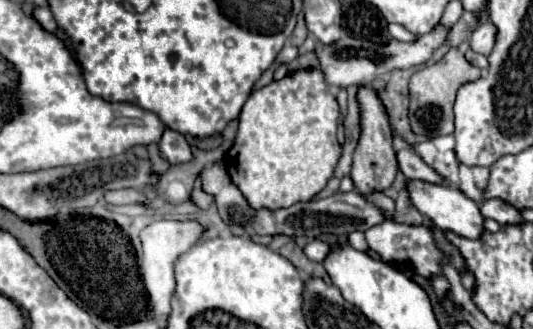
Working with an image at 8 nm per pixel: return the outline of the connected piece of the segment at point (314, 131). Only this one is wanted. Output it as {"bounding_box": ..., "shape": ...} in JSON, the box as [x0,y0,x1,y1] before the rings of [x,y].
{"bounding_box":[225,68,341,210],"shape":[[[317,68],[297,70],[291,76],[287,74],[283,80],[271,82],[269,86],[253,92],[247,98],[241,110],[237,138],[233,148],[225,154],[225,164],[233,184],[241,190],[251,208],[255,210],[289,208],[297,202],[309,202],[325,188],[341,156],[341,146],[337,142],[339,116],[341,116],[339,104],[335,96],[327,90],[325,78]]]}

